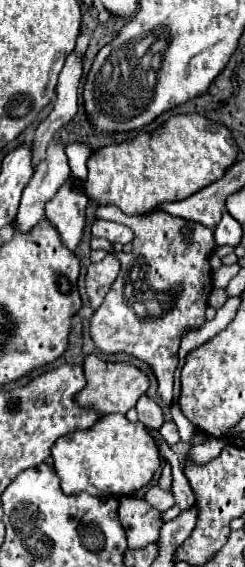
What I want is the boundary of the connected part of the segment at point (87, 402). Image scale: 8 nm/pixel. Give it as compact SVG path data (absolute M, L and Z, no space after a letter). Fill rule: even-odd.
M87 355L83 361L85 369L85 379L87 385L83 391L75 395L75 403L85 405L89 409L95 409L99 415L107 413L127 413L131 407L135 407L137 399L145 395L149 387L149 379L145 373L141 373L137 367L127 365L127 363L111 363L111 361L101 361L95 355Z

